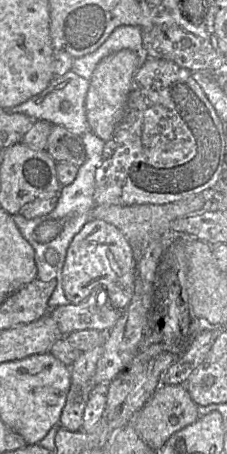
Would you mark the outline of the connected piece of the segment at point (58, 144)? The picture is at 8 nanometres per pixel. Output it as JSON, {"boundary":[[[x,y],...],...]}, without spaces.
{"boundary":[[[53,125],[45,150],[55,162],[68,162],[80,167],[85,161],[85,148],[81,139],[61,125]]]}

